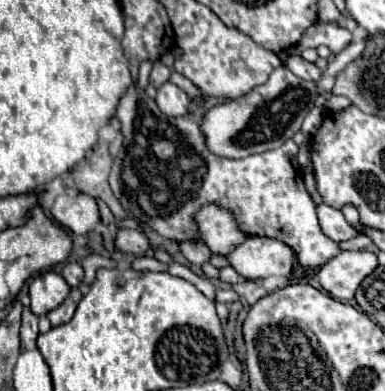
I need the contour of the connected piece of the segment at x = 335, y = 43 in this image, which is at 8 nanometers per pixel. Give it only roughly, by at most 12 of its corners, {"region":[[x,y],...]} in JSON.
{"region":[[318,21],[288,49],[300,55],[308,47],[326,45],[340,53],[352,35],[344,27]]}

